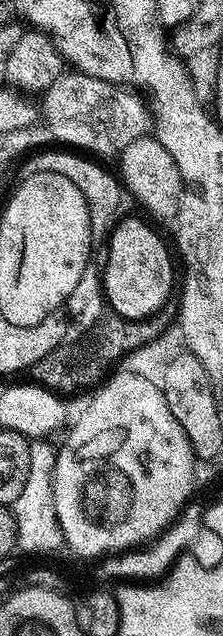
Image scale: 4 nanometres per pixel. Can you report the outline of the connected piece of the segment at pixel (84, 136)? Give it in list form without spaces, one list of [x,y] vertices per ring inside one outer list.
[[[63,72],[41,97],[40,112],[44,122],[46,118],[47,128],[58,141],[55,143],[94,156],[118,156],[124,148],[128,148],[128,144],[132,144],[132,140],[147,137],[151,129],[152,114],[141,97],[141,93],[116,82],[105,82],[81,72]]]

